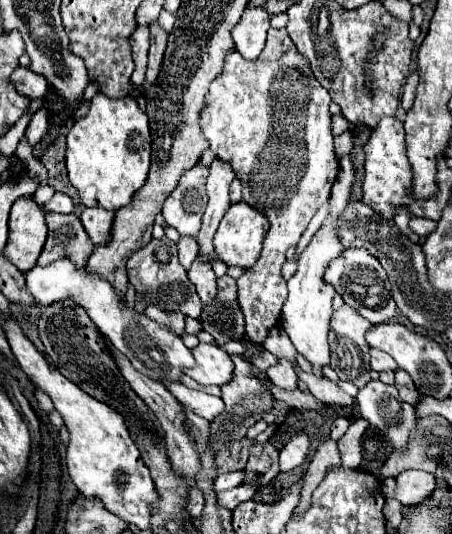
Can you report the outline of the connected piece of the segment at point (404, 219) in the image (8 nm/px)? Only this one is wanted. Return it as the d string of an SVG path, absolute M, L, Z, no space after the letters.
M398 209L396 217L394 217L394 223L400 227L400 231L402 231L406 237L410 237L410 241L412 241L412 243L418 243L418 235L414 235L414 233L410 231L410 227L408 227L408 221L410 221L410 215L408 215L408 211L404 211L404 209Z

